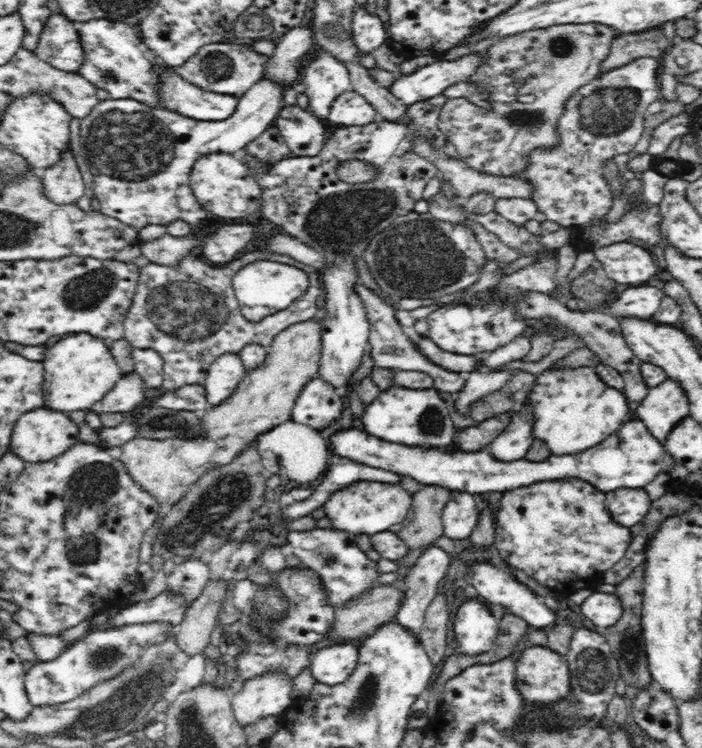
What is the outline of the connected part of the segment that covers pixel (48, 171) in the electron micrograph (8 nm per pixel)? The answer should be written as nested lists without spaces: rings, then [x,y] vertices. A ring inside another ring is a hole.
[[[70,146],[62,158],[41,171],[44,193],[56,204],[72,204],[84,195],[84,180]]]

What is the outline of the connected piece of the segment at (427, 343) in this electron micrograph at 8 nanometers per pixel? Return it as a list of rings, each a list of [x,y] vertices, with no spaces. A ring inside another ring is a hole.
[[[419,335],[416,340],[413,341],[415,347],[421,351],[430,362],[434,362],[438,366],[445,368],[447,371],[452,372],[464,372],[464,370],[468,370],[468,373],[472,372],[472,370],[476,370],[478,368],[478,360],[474,358],[474,356],[462,356],[462,354],[454,354],[453,352],[444,352],[442,348],[438,348],[432,340],[430,340],[429,336]]]

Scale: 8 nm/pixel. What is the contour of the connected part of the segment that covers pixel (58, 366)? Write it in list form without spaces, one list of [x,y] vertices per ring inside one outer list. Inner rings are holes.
[[[86,332],[66,334],[48,348],[44,360],[43,398],[45,406],[56,412],[88,411],[100,402],[105,394],[122,377],[109,346],[96,336]]]

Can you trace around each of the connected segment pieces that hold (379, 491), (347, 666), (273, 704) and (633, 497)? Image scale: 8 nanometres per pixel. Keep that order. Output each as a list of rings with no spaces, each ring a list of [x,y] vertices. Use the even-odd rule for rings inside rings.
[[[358,482],[340,492],[334,492],[324,504],[324,512],[332,520],[332,526],[352,534],[370,536],[389,531],[394,524],[400,525],[406,519],[412,504],[412,496],[396,484],[378,484],[378,482]]]
[[[340,641],[317,647],[309,669],[316,682],[334,686],[342,684],[356,668],[358,649]]]
[[[268,672],[264,676],[256,676],[250,680],[243,681],[243,688],[237,693],[230,692],[232,698],[231,707],[234,716],[241,726],[256,724],[258,720],[266,716],[280,717],[293,701],[290,698],[292,692],[293,679],[279,672]]]
[[[634,488],[634,490],[622,490],[622,492],[608,492],[606,494],[606,506],[612,514],[612,518],[622,524],[628,526],[636,526],[638,523],[643,523],[647,513],[652,507],[652,500],[644,489]]]

